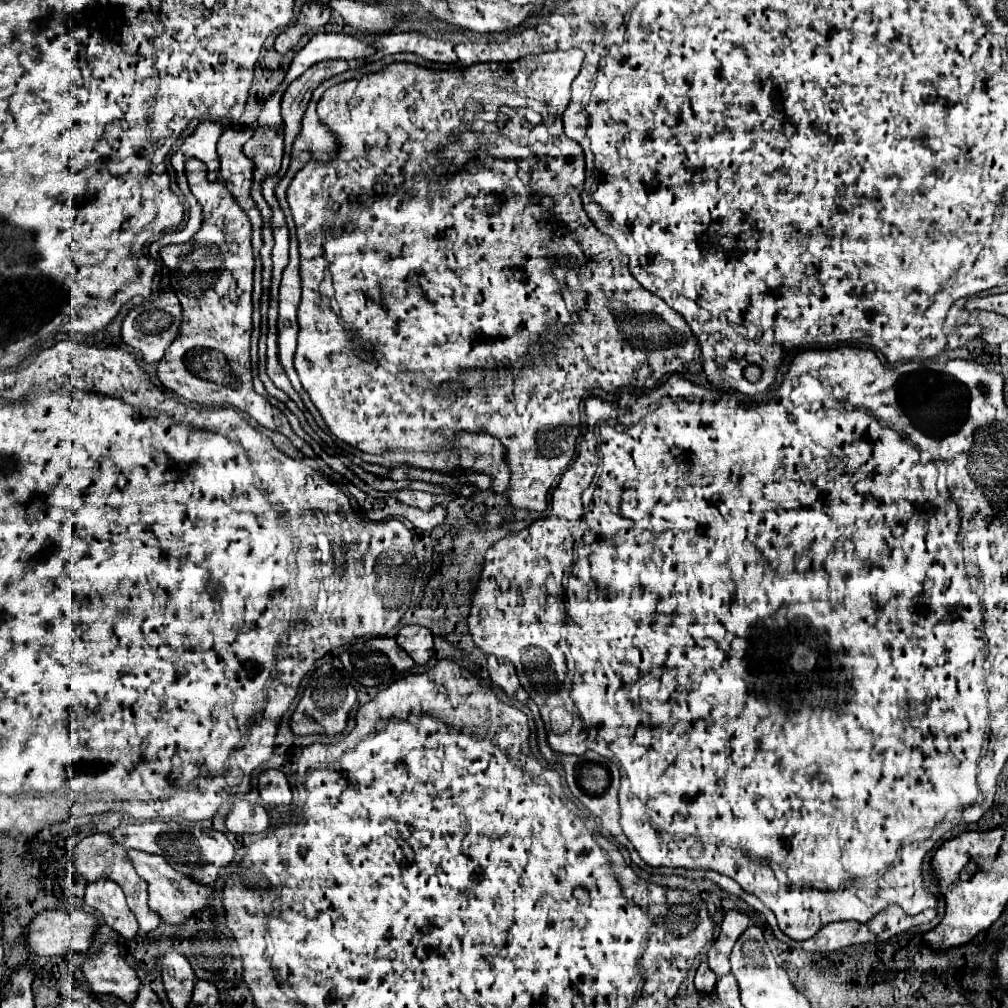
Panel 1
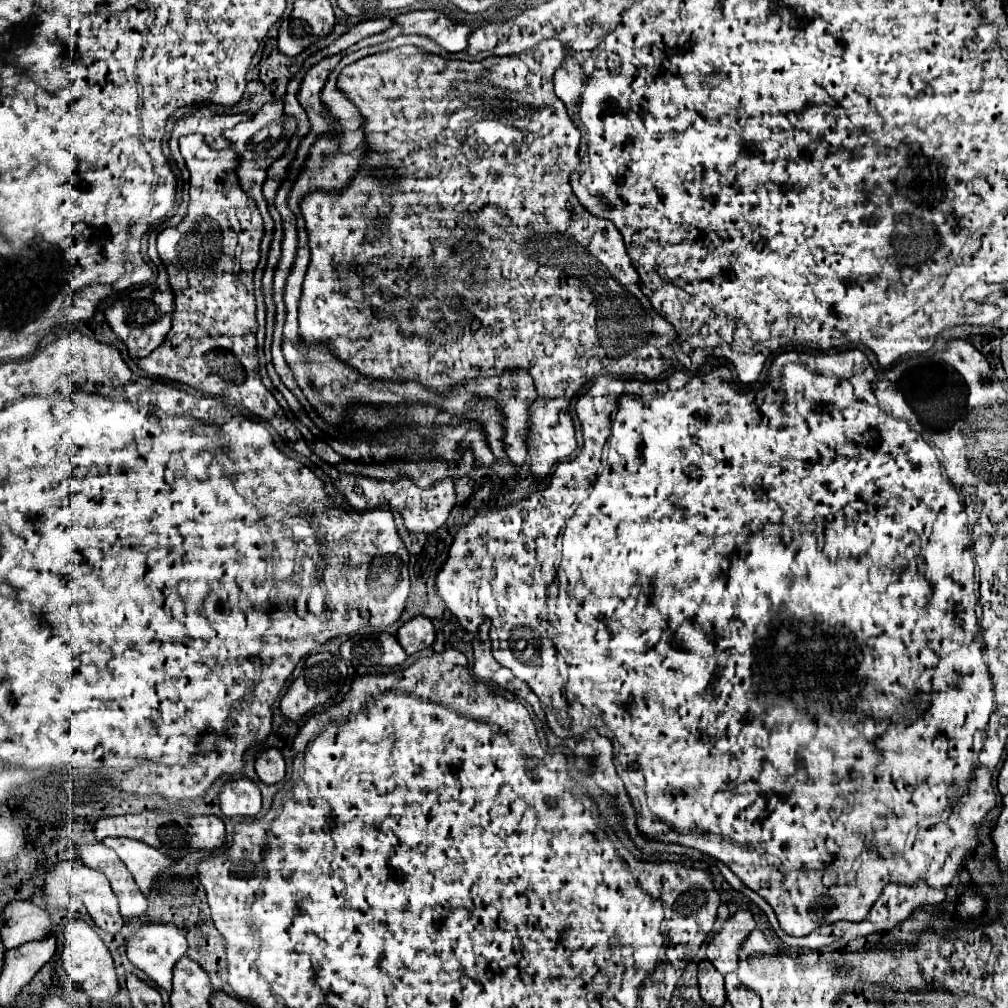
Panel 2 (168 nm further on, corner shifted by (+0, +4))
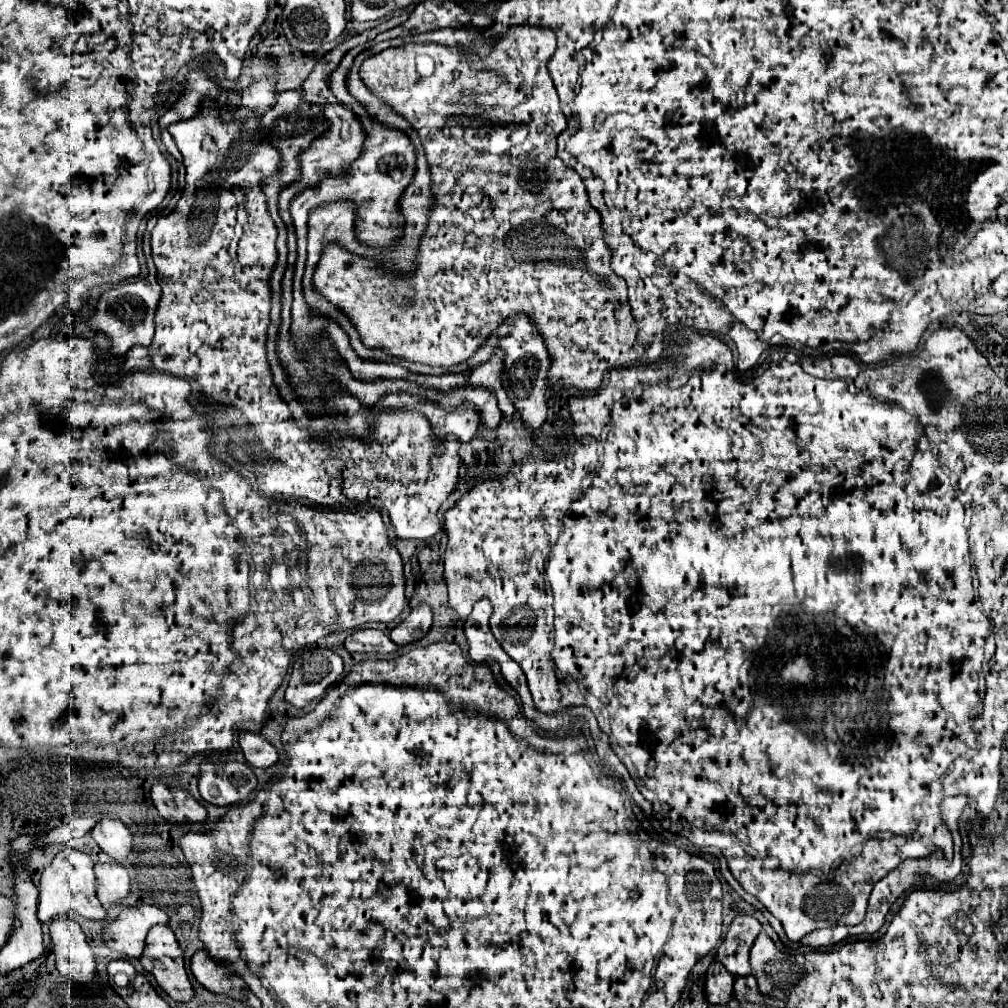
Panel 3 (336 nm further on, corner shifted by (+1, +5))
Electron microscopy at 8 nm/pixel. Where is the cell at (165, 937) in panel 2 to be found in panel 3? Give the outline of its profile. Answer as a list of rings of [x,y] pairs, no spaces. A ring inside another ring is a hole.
[[[125,907],[123,913],[105,925],[105,943],[129,959],[141,959],[147,949],[147,933],[153,925],[169,925],[169,915],[161,907]]]

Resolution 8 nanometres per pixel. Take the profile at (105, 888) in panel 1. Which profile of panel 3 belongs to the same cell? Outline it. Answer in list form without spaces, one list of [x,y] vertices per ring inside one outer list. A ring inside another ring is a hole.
[[[63,849],[49,867],[43,869],[41,873],[41,883],[39,883],[39,921],[45,923],[51,917],[57,917],[61,913],[67,911],[75,911],[85,919],[93,919],[93,921],[105,921],[107,919],[107,911],[103,909],[103,905],[97,899],[95,893],[97,887],[97,877],[93,871],[93,861],[89,855],[77,851],[77,849]]]

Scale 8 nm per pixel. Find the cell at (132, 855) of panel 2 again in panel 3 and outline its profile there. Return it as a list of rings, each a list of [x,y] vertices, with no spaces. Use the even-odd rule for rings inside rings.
[[[101,819],[91,835],[109,857],[129,857],[129,853],[133,851],[135,835],[121,819]]]

